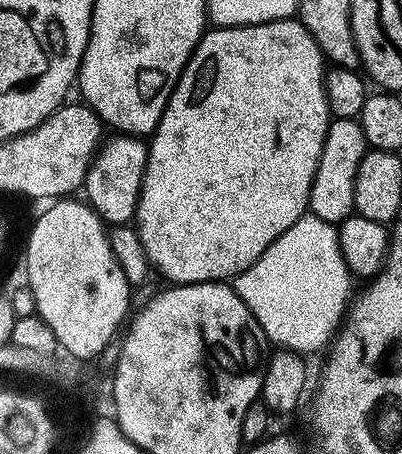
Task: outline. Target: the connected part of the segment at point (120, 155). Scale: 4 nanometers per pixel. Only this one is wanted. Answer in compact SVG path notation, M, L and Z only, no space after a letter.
M126 134L112 135L112 140L108 139L95 154L95 161L91 163L87 176L83 179L82 191L85 195L86 203L90 204L104 225L114 226L116 224L131 224L135 219L135 211L139 205L139 195L143 189L143 175L147 165L148 145L140 137Z

